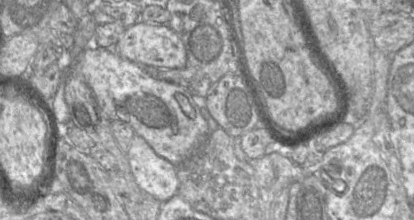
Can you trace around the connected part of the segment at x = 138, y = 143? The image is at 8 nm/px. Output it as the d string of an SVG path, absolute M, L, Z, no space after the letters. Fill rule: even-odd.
M137 134L134 135L126 152L126 157L130 165L131 175L144 194L153 196L161 203L168 201L178 194L179 180L177 177L177 167L157 155L144 138Z

